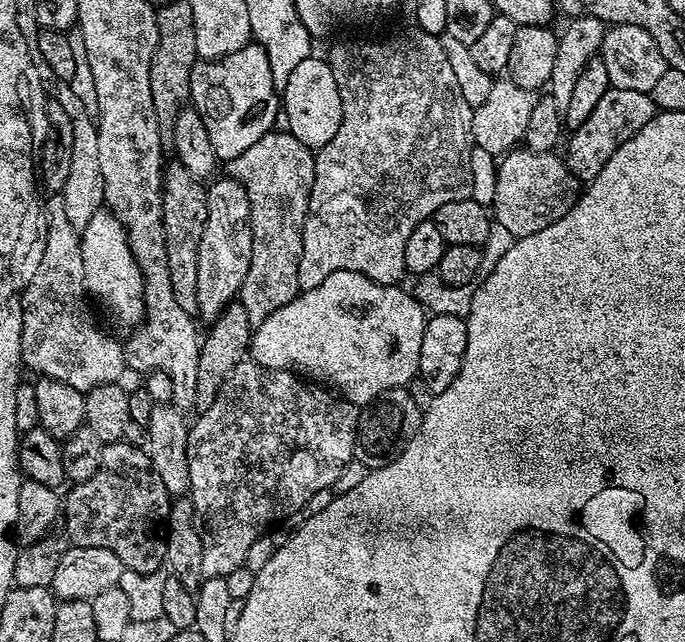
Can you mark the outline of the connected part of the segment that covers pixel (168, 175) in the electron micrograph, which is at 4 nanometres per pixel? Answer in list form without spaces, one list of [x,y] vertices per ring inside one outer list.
[[[172,162],[165,167],[162,230],[166,234],[170,286],[174,286],[174,299],[178,301],[178,306],[193,314],[198,310],[198,246],[202,243],[202,230],[206,230],[207,197],[207,187],[197,176],[190,174],[186,166]]]

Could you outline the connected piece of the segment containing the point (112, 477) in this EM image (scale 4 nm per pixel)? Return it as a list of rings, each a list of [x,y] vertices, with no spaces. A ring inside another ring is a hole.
[[[131,442],[105,444],[98,470],[86,482],[72,484],[62,500],[62,528],[69,545],[77,548],[105,548],[124,563],[125,569],[146,575],[161,571],[167,558],[165,527],[168,518],[170,495],[162,479],[154,470],[147,451]]]

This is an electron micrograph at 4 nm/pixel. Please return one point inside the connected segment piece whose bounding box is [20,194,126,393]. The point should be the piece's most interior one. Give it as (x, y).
(60, 339)

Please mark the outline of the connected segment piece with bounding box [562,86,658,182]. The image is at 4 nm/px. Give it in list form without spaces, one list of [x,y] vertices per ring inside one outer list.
[[[609,86],[606,94],[602,94],[602,98],[594,106],[590,118],[586,118],[582,126],[571,129],[568,153],[563,153],[562,156],[564,163],[580,181],[594,179],[598,170],[602,170],[602,166],[610,162],[614,150],[618,150],[622,142],[634,138],[634,134],[638,134],[638,130],[642,130],[642,126],[646,126],[646,122],[650,122],[650,118],[654,118],[657,111],[649,93],[642,90],[618,90]]]

